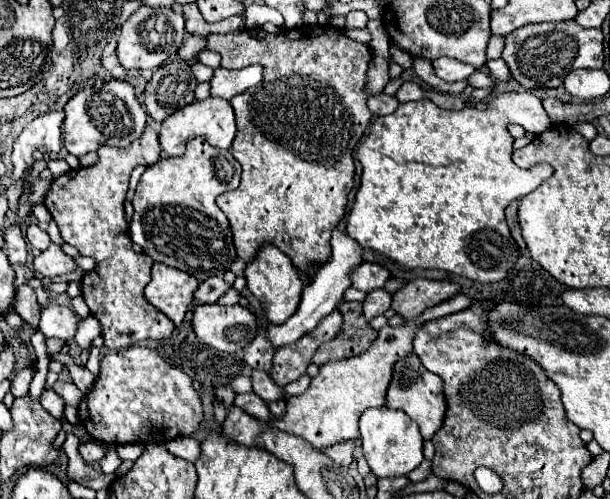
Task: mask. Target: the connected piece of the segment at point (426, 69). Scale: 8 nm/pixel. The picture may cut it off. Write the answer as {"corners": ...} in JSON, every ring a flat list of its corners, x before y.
{"corners":[[413,59,413,71,415,71,429,87,433,87,433,89,437,89,437,91,441,91,441,93,461,93,461,91,469,85,467,81,451,83,451,85,439,81,439,79,433,75,431,63,427,63,427,61,423,61,423,59]]}

